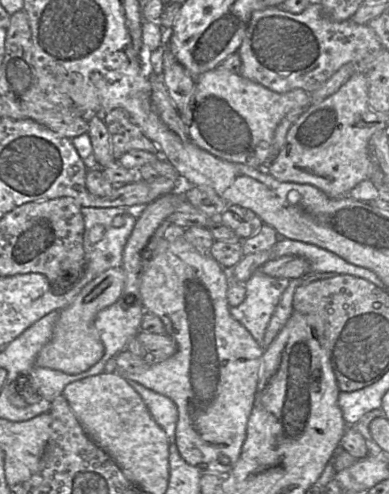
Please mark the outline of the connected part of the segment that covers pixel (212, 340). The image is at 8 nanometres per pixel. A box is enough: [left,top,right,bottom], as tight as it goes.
[116,224,265,475]

